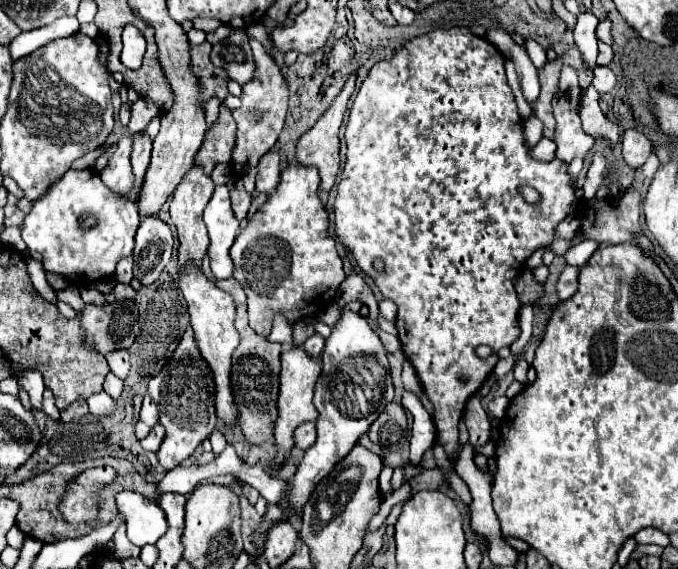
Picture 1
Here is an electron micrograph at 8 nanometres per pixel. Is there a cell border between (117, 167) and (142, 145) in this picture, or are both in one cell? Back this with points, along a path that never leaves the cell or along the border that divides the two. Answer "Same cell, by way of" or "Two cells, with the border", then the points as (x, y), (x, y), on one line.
Two cells, with the border (127, 195), (131, 192), (131, 189), (134, 187), (135, 184), (135, 174), (133, 173), (130, 160), (132, 149), (132, 137)

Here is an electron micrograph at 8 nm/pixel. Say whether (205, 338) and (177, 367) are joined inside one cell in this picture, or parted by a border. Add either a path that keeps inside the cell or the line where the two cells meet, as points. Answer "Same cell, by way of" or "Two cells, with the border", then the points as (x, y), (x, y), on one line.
Two cells, with the border (190, 326), (192, 327), (199, 353), (203, 357), (204, 362), (207, 362), (213, 374), (213, 381), (215, 382), (215, 411), (218, 424)

